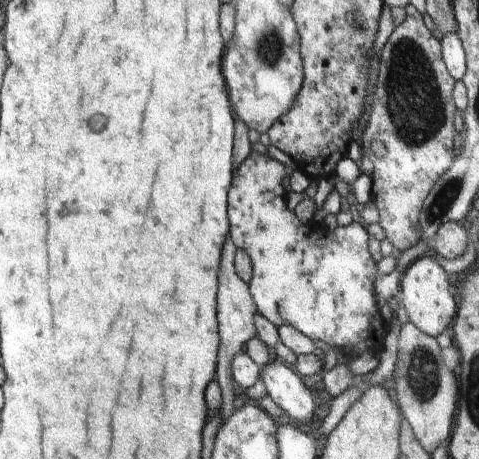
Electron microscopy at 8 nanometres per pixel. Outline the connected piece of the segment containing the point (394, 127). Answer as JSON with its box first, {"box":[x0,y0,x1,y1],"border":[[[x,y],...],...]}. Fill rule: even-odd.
{"box":[360,4,457,250],"border":[[[412,4],[404,7],[406,10],[406,18],[395,26],[393,32],[385,43],[380,56],[380,71],[378,72],[378,78],[376,78],[376,88],[374,88],[374,98],[372,98],[372,110],[368,114],[368,124],[366,124],[366,130],[362,134],[362,139],[360,141],[361,154],[363,157],[368,158],[372,164],[374,164],[373,172],[370,174],[372,181],[372,201],[378,209],[378,214],[380,218],[380,226],[384,229],[386,233],[386,238],[388,242],[400,250],[406,250],[406,248],[412,248],[418,240],[420,240],[420,226],[418,226],[418,216],[420,216],[420,210],[422,210],[422,204],[424,204],[426,197],[430,194],[434,184],[438,182],[438,178],[448,172],[454,164],[454,116],[456,114],[457,108],[453,99],[453,90],[456,84],[452,75],[448,72],[444,61],[442,60],[442,49],[440,41],[432,35],[432,32],[422,20],[422,14],[414,7]],[[373,141],[380,141],[385,146],[385,155],[383,157],[378,157],[374,154],[371,143]]]}

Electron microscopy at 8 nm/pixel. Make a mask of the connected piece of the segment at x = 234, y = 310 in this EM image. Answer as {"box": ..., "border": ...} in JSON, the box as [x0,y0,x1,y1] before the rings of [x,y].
{"box":[215,235,258,428],"border":[[[228,235],[226,244],[222,247],[222,260],[220,260],[220,268],[218,268],[217,320],[220,348],[218,351],[215,380],[219,384],[223,400],[220,414],[218,414],[221,416],[221,422],[218,428],[222,428],[222,424],[226,422],[226,418],[230,418],[236,412],[234,400],[238,397],[238,389],[231,373],[231,362],[234,360],[236,354],[240,354],[244,344],[257,335],[254,316],[258,312],[249,291],[249,283],[244,282],[236,274],[234,266],[236,249],[237,246],[234,246],[232,238]]]}

